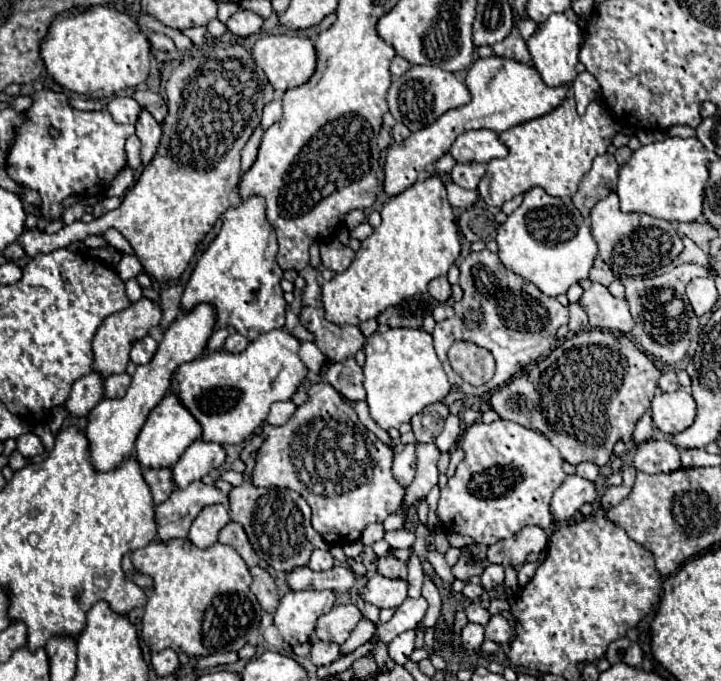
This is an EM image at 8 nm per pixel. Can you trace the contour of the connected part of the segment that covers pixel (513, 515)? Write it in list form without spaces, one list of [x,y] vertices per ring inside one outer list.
[[[495,420],[491,424],[475,422],[469,430],[465,430],[461,448],[465,452],[465,458],[457,466],[455,476],[449,478],[447,486],[441,490],[437,506],[437,516],[445,532],[459,532],[471,536],[475,542],[495,544],[503,538],[513,536],[523,526],[535,524],[541,528],[549,528],[553,524],[551,496],[563,482],[565,472],[561,468],[563,458],[559,450],[545,436],[507,420]]]

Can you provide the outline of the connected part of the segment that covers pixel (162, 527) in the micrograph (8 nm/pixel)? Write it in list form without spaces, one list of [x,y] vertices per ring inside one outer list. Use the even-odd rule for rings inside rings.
[[[191,482],[183,490],[175,490],[167,502],[157,506],[155,522],[157,522],[157,534],[163,542],[171,538],[185,538],[189,532],[189,526],[193,518],[209,504],[229,504],[227,496],[211,486],[199,482]]]

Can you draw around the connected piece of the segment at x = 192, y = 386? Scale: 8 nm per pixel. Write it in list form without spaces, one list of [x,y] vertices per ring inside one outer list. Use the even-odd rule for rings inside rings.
[[[285,328],[261,334],[247,350],[233,354],[215,350],[179,366],[171,390],[179,394],[185,408],[203,426],[203,440],[219,444],[241,444],[265,424],[273,402],[291,400],[305,382],[309,368],[299,358],[301,342]]]

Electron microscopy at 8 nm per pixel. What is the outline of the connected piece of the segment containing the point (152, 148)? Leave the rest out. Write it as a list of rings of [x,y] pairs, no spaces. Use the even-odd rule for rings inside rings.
[[[147,110],[141,112],[135,126],[137,126],[137,136],[141,140],[141,162],[143,166],[147,166],[157,152],[157,146],[161,140],[161,126],[155,122],[155,118]]]

